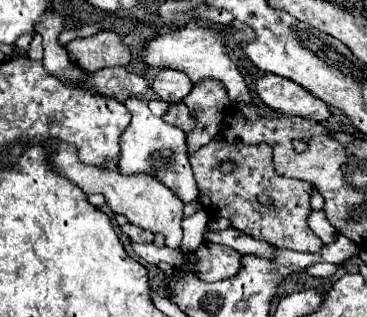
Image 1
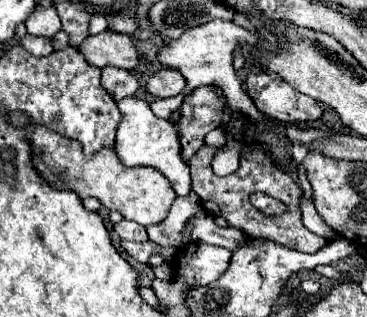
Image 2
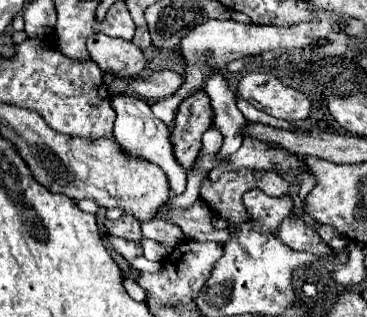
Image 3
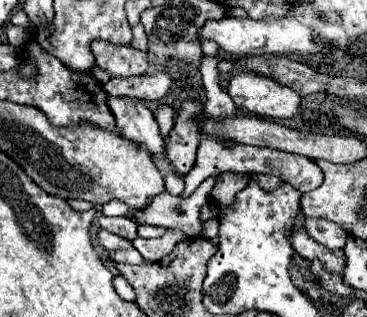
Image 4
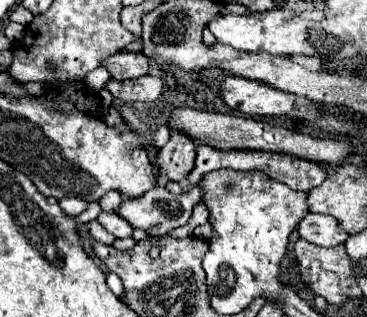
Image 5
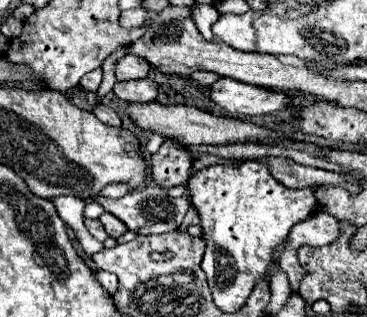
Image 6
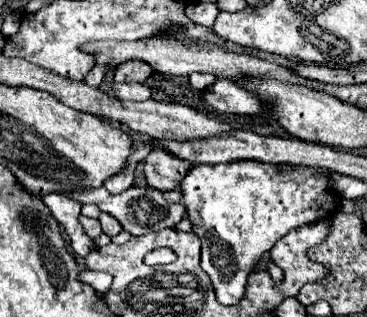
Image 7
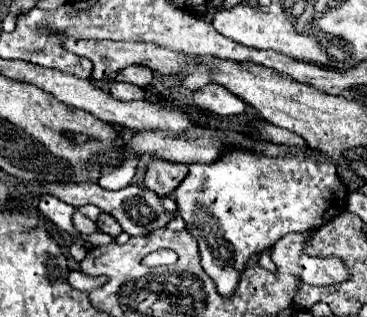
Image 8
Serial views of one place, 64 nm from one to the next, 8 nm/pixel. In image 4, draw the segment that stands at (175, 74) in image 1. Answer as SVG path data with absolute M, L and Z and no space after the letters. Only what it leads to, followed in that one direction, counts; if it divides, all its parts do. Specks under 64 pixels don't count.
M158 72L154 76L110 78L110 82L106 82L102 88L108 96L156 102L168 94L170 86L172 86L172 76L166 72Z

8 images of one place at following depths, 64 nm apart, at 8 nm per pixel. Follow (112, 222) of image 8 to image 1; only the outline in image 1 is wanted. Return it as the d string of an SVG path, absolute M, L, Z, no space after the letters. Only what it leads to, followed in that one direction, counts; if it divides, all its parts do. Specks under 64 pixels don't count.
M122 224L120 230L122 230L132 242L152 242L152 238L154 238L148 230L138 228L138 226L134 226L134 224Z

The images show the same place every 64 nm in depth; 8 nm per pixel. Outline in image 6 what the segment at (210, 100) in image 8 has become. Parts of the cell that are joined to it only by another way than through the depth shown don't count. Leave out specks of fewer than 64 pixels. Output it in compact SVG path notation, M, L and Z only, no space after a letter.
M218 78L210 86L210 100L224 108L230 114L248 114L248 116L264 116L276 110L282 110L290 104L290 100L280 94L252 84L240 84L236 80Z

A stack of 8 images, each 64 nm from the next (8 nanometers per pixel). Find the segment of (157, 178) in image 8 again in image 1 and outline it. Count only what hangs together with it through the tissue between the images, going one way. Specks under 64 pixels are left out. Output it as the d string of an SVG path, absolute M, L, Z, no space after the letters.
M204 80L196 84L188 98L184 98L184 104L196 118L196 126L186 134L190 156L218 134L230 104L228 94L224 92L224 88L220 88L220 84L216 84L216 80Z

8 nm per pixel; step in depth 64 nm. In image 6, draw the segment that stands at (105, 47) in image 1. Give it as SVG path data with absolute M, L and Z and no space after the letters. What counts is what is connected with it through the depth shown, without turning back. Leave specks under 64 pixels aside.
M124 56L116 62L116 80L142 80L148 76L150 64L146 60L140 60L140 56Z

